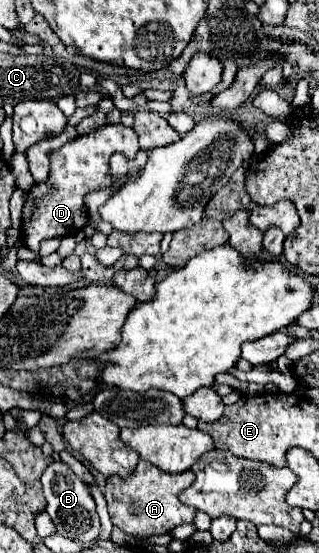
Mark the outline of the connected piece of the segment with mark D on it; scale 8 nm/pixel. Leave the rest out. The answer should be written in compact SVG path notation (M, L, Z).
M105 125L97 131L91 131L87 135L79 135L69 145L63 145L61 149L55 149L49 153L51 159L51 171L45 183L33 185L33 189L27 193L27 201L23 207L23 239L29 249L35 253L39 251L39 243L43 239L51 237L63 237L63 235L75 235L79 229L83 229L89 221L87 207L83 203L83 197L91 191L109 187L111 175L109 175L109 157L121 151L133 159L139 151L137 135L131 131L131 127L123 125Z

